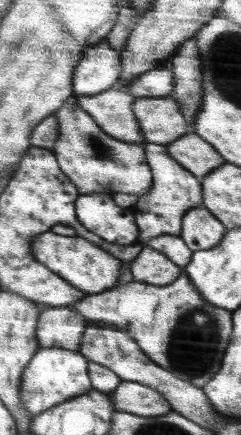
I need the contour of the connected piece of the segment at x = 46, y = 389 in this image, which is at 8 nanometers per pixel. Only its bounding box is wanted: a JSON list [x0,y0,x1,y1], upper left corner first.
[23,348,93,417]

